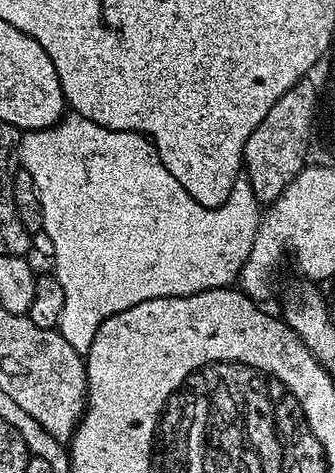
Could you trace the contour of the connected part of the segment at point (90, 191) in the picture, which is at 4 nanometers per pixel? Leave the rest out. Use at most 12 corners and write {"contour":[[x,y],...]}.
{"contour":[[20,138],[84,356],[110,316],[231,287],[247,177],[208,210],[151,138]]}

